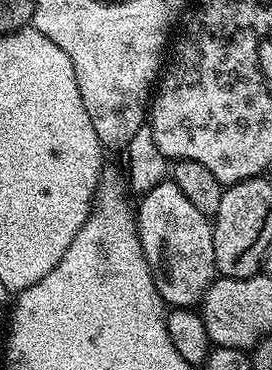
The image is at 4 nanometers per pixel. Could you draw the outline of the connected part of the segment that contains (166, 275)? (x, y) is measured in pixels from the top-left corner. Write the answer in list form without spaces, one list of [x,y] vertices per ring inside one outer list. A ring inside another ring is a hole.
[[[165,178],[139,197],[136,225],[158,294],[165,305],[195,309],[218,276],[211,219],[204,216],[182,190],[178,190],[171,178]]]

